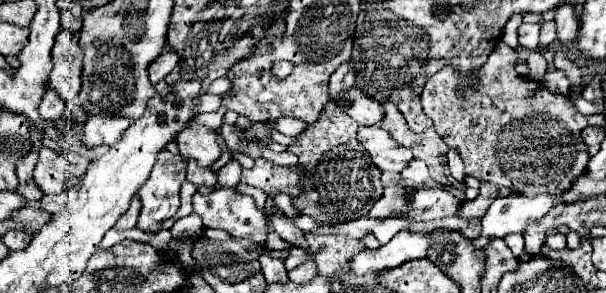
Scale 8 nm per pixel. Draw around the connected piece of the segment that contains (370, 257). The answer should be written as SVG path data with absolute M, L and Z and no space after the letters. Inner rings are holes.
M400 231L388 245L382 245L376 251L358 253L350 263L350 269L352 269L350 273L364 275L364 273L400 267L402 263L406 263L410 259L422 259L422 257L426 257L430 243L432 243L430 235Z

